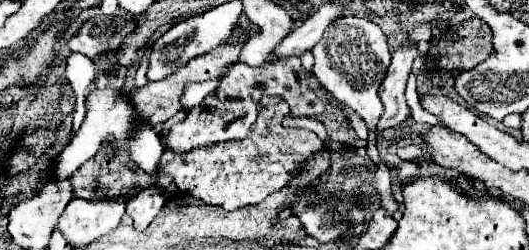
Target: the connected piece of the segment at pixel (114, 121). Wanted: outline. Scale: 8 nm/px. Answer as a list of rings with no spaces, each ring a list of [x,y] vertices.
[[[112,76],[110,84],[106,88],[98,88],[96,82],[90,84],[88,88],[88,98],[86,98],[86,108],[88,108],[88,116],[84,118],[80,130],[76,132],[76,136],[72,138],[70,144],[64,146],[62,154],[60,154],[60,162],[56,168],[56,176],[58,178],[70,178],[86,160],[90,160],[100,144],[102,138],[106,136],[114,136],[116,142],[126,148],[126,152],[130,152],[130,158],[148,174],[156,172],[156,164],[162,158],[162,144],[160,144],[160,136],[152,130],[150,124],[142,124],[142,128],[134,128],[134,116],[130,116],[130,104],[126,104],[126,96],[116,90],[112,86],[112,82],[116,80],[116,76]]]

